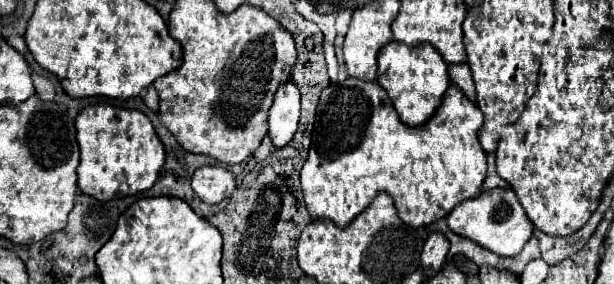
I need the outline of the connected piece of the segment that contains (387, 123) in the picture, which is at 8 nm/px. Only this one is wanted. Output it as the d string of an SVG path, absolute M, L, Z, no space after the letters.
M347 78L345 82L339 82L339 84L329 84L323 92L321 92L321 100L319 100L319 106L317 106L317 118L315 118L315 126L313 126L313 136L311 136L311 148L309 148L309 158L305 160L303 168L301 168L301 190L303 190L303 198L305 198L305 206L311 214L311 218L327 218L327 220L333 220L339 228L347 226L359 212L363 212L371 202L373 198L379 194L379 192L387 192L391 198L393 198L393 204L399 212L399 216L409 224L409 226L425 226L425 224L431 224L431 222L437 222L441 218L445 218L453 206L461 204L463 200L469 200L469 198L475 198L479 192L481 192L481 186L485 182L485 174L487 174L487 154L483 152L481 144L479 144L479 128L483 126L483 112L463 94L463 90L455 84L451 84L447 88L447 94L443 96L443 104L439 106L439 110L433 114L431 120L427 120L423 126L419 128L411 128L411 126L405 126L399 116L395 114L395 108L387 96L387 92L379 86L379 82L363 82L363 80L355 80L355 78Z

